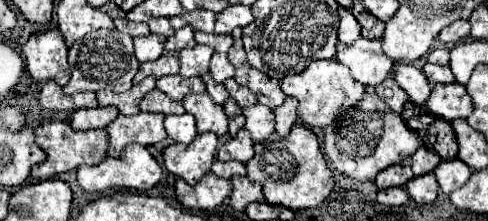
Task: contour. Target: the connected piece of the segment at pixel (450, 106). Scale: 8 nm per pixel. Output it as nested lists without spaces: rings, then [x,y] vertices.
[[[460,83],[436,85],[432,87],[426,109],[430,115],[452,123],[454,119],[466,119],[472,113],[472,99],[468,97],[466,87]]]

